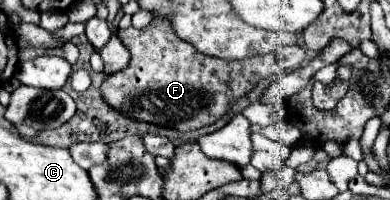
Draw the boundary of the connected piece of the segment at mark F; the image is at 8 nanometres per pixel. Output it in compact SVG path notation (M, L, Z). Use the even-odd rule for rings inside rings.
M156 17L144 29L118 29L116 35L124 47L130 49L130 63L126 69L110 75L104 81L102 95L106 103L134 119L174 127L178 131L200 129L214 123L262 77L270 77L286 69L296 69L304 61L304 49L298 45L280 47L272 53L240 61L208 57L198 53L188 41L180 39L168 17Z

